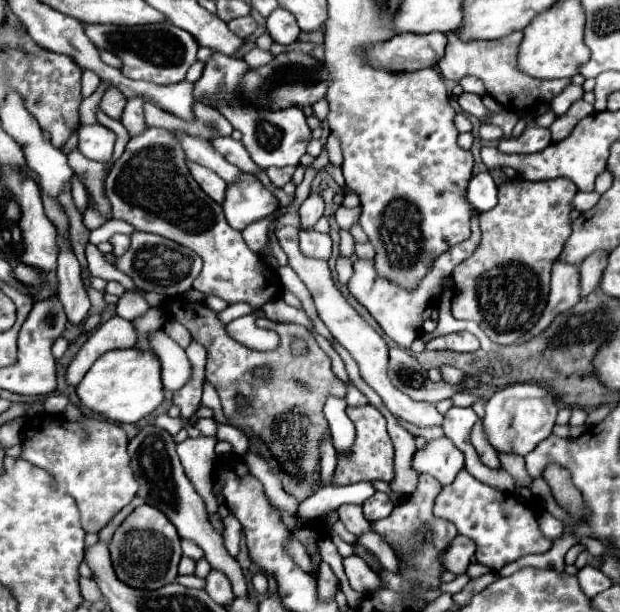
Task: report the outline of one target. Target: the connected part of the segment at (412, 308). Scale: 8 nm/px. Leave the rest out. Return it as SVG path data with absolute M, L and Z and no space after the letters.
M473 217L473 223L471 223L471 237L469 241L463 241L455 247L451 247L447 253L439 255L435 259L435 265L433 269L427 273L427 277L419 283L419 287L415 291L407 291L407 289L401 289L397 287L395 283L383 279L383 277L377 277L375 269L373 269L373 261L355 261L353 269L353 277L349 281L349 293L371 313L371 317L381 325L381 329L385 331L385 335L389 335L399 347L411 347L411 343L421 335L421 327L423 327L423 321L431 317L433 309L431 309L431 303L435 303L435 309L439 307L439 297L441 297L441 281L445 277L451 275L451 271L461 263L465 261L473 251L475 247L479 245L481 241L481 231L479 231L479 217Z

